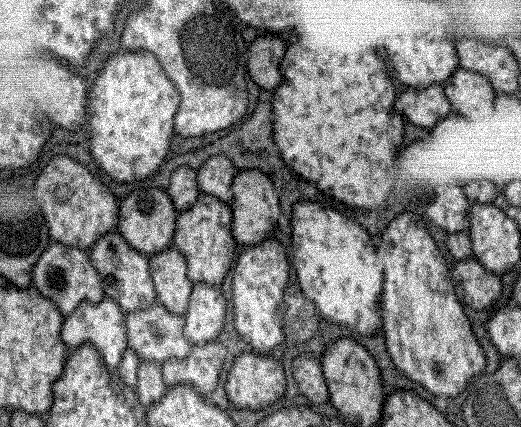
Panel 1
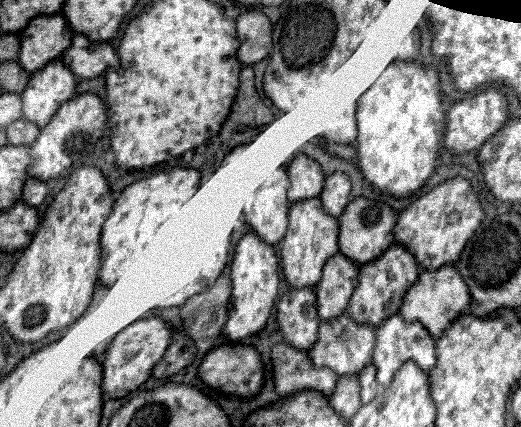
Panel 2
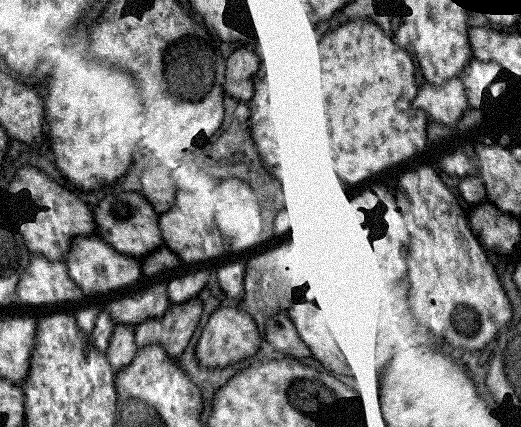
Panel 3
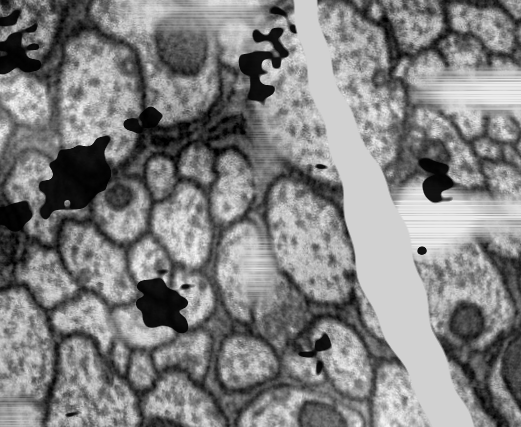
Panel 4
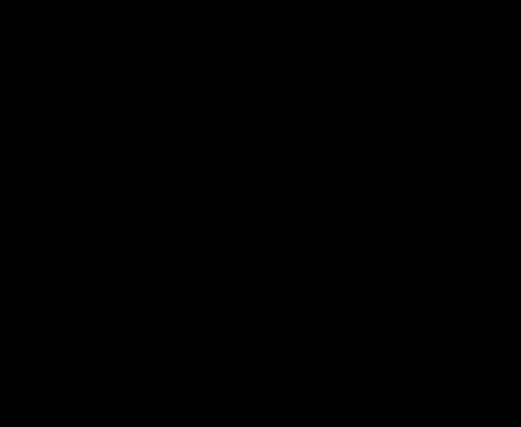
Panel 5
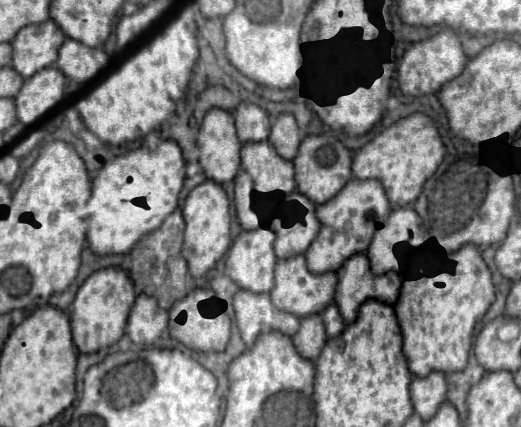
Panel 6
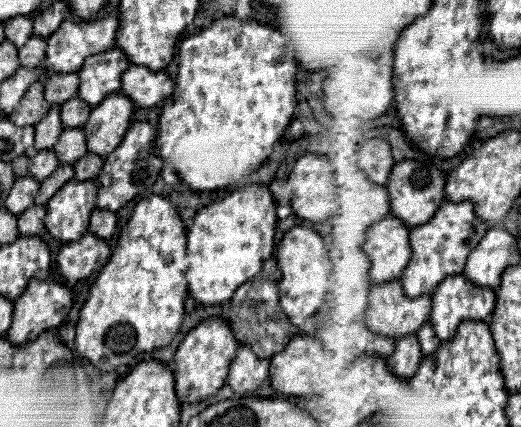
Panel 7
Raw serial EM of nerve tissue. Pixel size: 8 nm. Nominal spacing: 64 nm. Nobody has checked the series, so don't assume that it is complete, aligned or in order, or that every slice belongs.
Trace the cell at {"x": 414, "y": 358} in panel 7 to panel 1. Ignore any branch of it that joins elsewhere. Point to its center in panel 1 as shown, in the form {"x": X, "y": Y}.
{"x": 150, "y": 387}

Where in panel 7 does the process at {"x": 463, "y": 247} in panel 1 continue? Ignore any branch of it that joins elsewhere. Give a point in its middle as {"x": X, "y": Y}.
{"x": 103, "y": 223}

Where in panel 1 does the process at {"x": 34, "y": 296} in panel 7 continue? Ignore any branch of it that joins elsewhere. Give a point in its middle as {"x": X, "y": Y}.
{"x": 517, "y": 333}

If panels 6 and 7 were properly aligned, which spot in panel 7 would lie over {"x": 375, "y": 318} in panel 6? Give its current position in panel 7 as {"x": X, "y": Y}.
{"x": 470, "y": 340}

